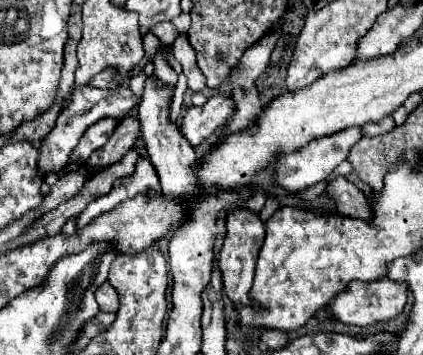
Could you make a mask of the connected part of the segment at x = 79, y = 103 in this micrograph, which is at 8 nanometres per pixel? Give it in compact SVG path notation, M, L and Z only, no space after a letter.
M125 85L117 87L115 91L99 91L95 87L77 87L71 105L57 117L55 127L41 141L39 159L37 159L39 175L45 177L49 173L61 173L61 169L69 163L71 151L77 147L77 143L83 137L83 133L87 131L87 127L91 127L95 121L99 121L107 115L123 115L125 117L135 103L139 103L139 99Z

